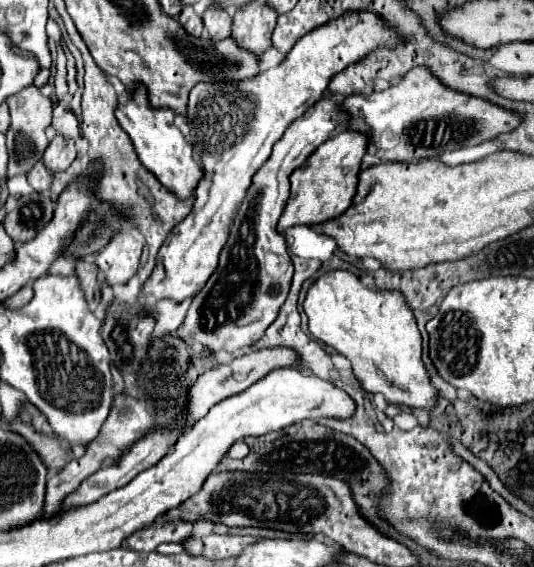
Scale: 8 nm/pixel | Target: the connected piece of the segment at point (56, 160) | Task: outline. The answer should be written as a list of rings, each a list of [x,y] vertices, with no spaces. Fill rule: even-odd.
[[[60,134],[52,138],[52,142],[48,144],[48,148],[44,152],[44,164],[46,164],[46,168],[50,168],[50,172],[66,170],[74,158],[76,158],[74,140],[60,136]]]

